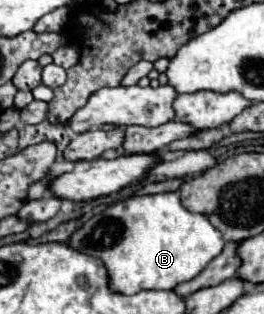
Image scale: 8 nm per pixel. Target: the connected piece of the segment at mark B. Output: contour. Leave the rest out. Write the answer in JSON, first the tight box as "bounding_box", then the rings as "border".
{"bounding_box":[69,192,225,296],"border":[[[165,192],[133,196],[109,206],[85,222],[69,244],[87,256],[103,260],[111,288],[129,296],[141,290],[173,290],[177,284],[197,278],[221,254],[225,242],[205,214],[193,214],[181,204],[179,192]]]}

